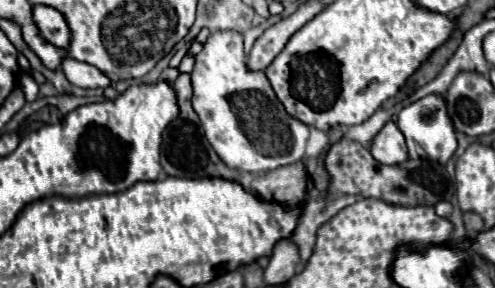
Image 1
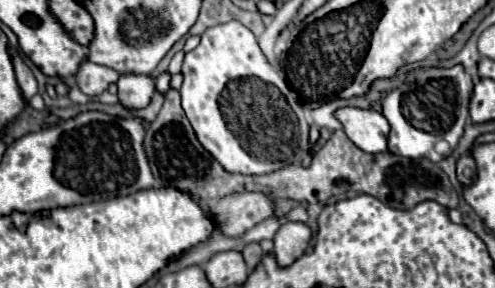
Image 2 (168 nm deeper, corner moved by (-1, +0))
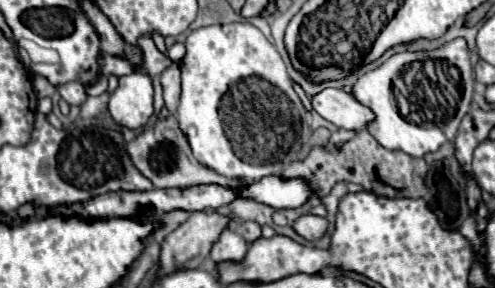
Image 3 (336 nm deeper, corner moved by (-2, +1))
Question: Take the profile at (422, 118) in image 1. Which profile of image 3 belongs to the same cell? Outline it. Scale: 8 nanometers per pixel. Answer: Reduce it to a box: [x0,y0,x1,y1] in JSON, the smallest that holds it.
[352,38,474,156]

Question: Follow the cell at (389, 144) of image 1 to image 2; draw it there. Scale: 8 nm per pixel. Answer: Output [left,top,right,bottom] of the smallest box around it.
[337,107,389,153]

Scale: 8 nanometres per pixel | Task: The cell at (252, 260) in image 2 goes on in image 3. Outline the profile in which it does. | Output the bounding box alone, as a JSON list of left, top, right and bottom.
[238,220,260,242]

